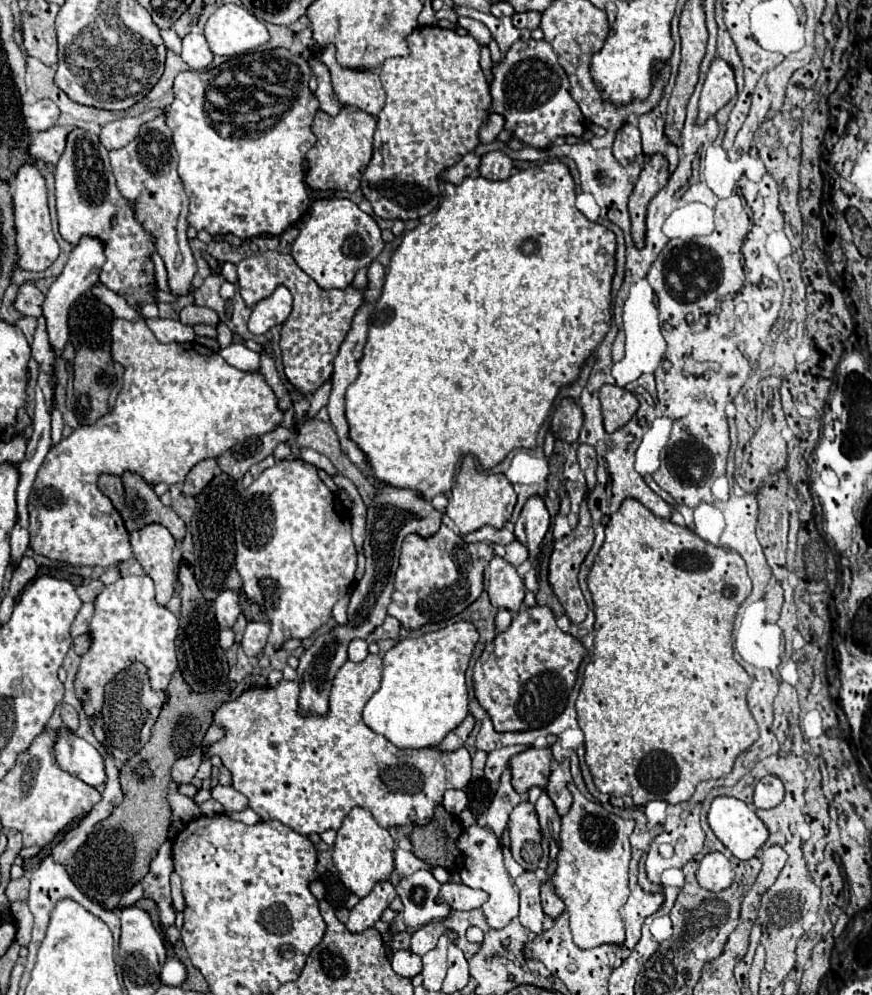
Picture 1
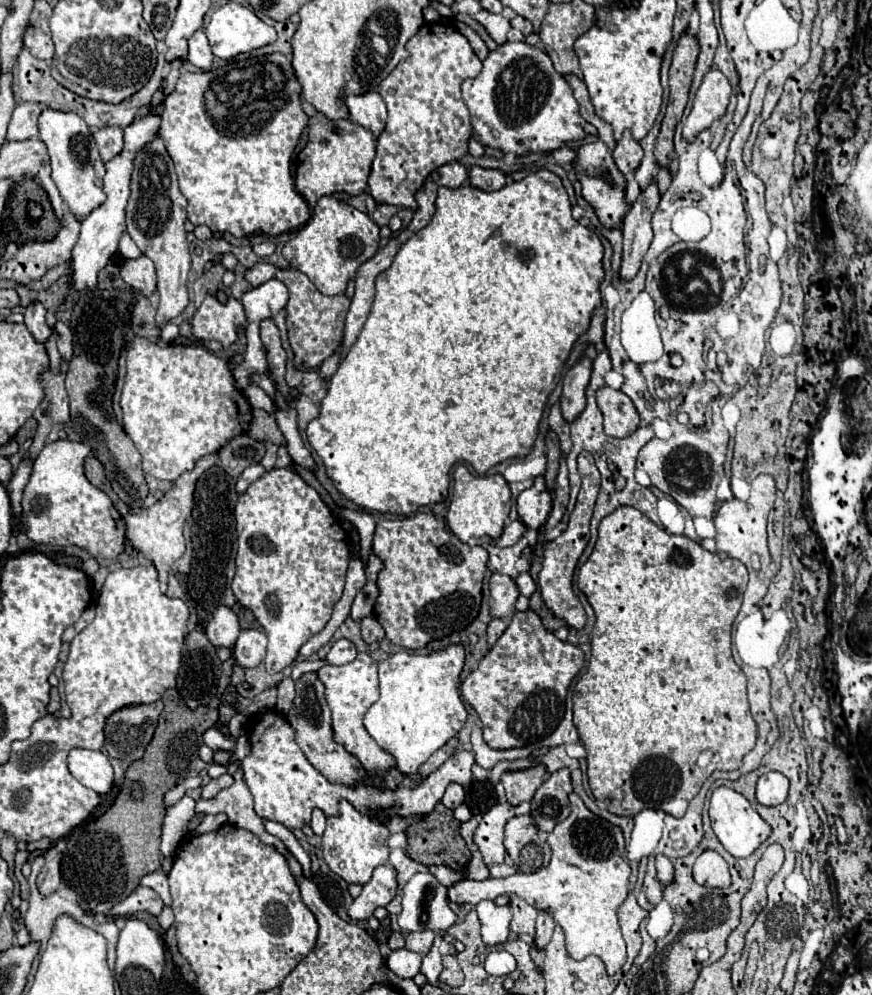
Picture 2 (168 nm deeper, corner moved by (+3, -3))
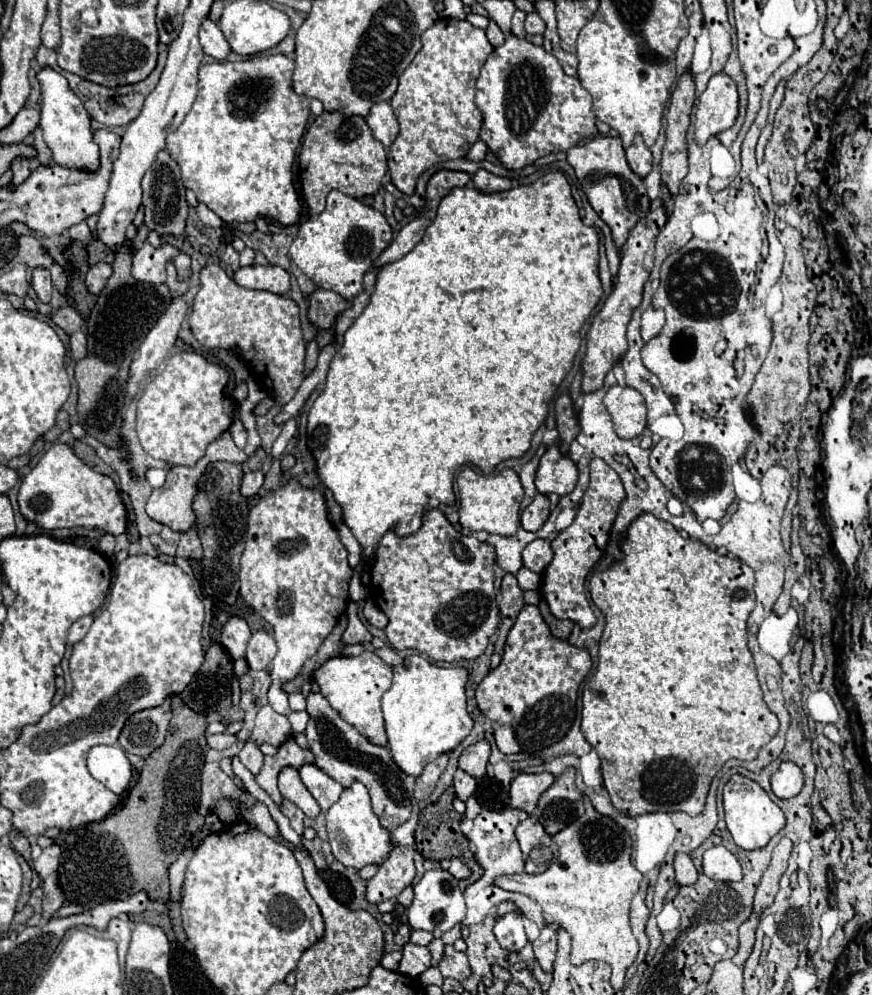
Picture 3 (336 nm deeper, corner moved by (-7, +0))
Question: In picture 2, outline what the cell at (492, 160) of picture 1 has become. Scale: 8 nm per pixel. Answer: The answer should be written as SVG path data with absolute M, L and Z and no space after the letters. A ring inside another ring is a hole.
M482 166L470 168L470 182L480 190L500 190L506 184L506 174L502 170L490 170Z

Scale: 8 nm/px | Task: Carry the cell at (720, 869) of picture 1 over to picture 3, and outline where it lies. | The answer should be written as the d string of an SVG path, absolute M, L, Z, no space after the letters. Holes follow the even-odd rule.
M712 847L704 853L704 875L714 881L740 881L742 867L726 847Z

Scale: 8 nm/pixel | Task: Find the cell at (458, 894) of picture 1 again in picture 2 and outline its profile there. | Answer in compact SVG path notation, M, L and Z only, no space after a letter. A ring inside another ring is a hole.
M572 792L572 812L548 834L552 860L534 874L514 874L508 878L488 878L482 882L462 880L448 888L450 902L476 906L482 900L494 900L500 894L516 894L538 910L550 912L566 934L566 950L574 960L596 954L606 964L608 974L616 974L626 962L626 944L620 932L618 908L628 896L630 864L624 858L624 834L618 826L592 814Z

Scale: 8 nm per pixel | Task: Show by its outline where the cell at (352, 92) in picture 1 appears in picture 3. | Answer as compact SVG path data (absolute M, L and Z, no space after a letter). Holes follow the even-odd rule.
M382 101L382 103L376 103L370 111L370 115L366 117L366 123L368 127L372 129L372 135L384 145L384 147L390 147L394 143L394 139L398 137L398 121L396 121L396 115L390 107L388 101Z

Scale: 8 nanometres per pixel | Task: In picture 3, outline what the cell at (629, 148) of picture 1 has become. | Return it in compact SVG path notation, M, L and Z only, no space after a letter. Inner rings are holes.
M638 135L634 139L634 143L626 149L626 157L628 157L628 165L630 169L638 175L638 177L646 177L652 171L652 153L650 149L644 145L642 137Z

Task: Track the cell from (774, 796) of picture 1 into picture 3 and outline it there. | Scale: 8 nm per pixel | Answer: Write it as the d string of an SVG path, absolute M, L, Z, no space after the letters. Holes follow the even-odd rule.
M782 761L776 773L772 775L772 791L780 799L790 799L800 793L804 785L804 775L800 767L792 761Z

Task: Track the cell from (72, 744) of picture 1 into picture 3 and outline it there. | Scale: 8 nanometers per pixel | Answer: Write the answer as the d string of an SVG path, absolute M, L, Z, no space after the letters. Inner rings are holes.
M96 745L88 753L88 769L94 779L116 795L122 795L132 779L132 765L122 747Z

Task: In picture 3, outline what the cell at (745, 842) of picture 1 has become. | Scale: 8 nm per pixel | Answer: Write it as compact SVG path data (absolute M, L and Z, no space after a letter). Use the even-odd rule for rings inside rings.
M732 775L724 787L724 811L726 811L726 825L734 837L734 843L746 851L762 849L768 841L784 827L786 819L782 809L768 797L768 793L752 779L744 775Z

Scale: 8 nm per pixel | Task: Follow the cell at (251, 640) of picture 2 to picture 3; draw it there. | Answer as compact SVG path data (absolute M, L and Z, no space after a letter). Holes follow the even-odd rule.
M256 631L248 643L246 661L250 669L268 669L272 659L276 657L276 641L266 631Z

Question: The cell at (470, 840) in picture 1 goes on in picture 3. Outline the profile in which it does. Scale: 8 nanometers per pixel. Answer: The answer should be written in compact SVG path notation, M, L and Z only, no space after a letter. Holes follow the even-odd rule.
M514 911L514 913L508 913L500 919L496 919L496 925L494 925L494 935L498 939L498 943L506 949L506 951L514 951L518 953L526 943L528 943L528 937L524 933L524 925L522 925L522 917Z

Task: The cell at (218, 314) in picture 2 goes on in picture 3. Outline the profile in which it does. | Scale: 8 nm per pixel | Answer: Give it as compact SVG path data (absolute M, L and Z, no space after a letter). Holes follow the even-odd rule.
M212 263L200 269L200 291L194 297L188 323L194 337L204 347L230 349L248 355L258 351L258 361L244 363L252 371L250 375L278 405L286 405L298 391L304 379L306 343L302 339L298 303L288 295L244 289L236 285L220 265Z

